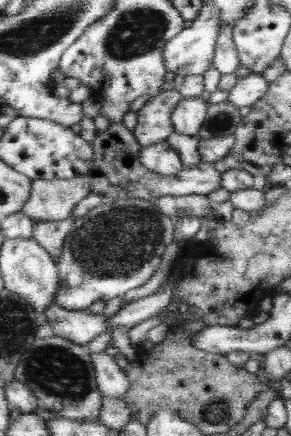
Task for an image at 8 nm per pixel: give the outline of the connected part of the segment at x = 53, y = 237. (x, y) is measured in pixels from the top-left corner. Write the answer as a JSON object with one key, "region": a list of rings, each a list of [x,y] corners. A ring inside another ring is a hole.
{"region":[[[73,217],[59,221],[35,221],[34,239],[58,260],[64,252],[64,241],[74,230],[75,222],[76,218]]]}

